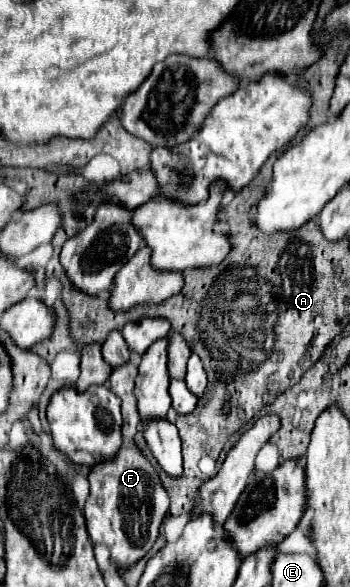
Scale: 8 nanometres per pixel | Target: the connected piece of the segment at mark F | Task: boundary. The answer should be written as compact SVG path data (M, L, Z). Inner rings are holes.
M136 445L128 449L122 447L114 461L96 465L88 475L88 481L90 495L84 505L88 535L92 543L102 543L110 549L110 561L116 571L128 569L140 561L158 539L158 529L170 503L168 495L160 485L154 467L142 457Z

